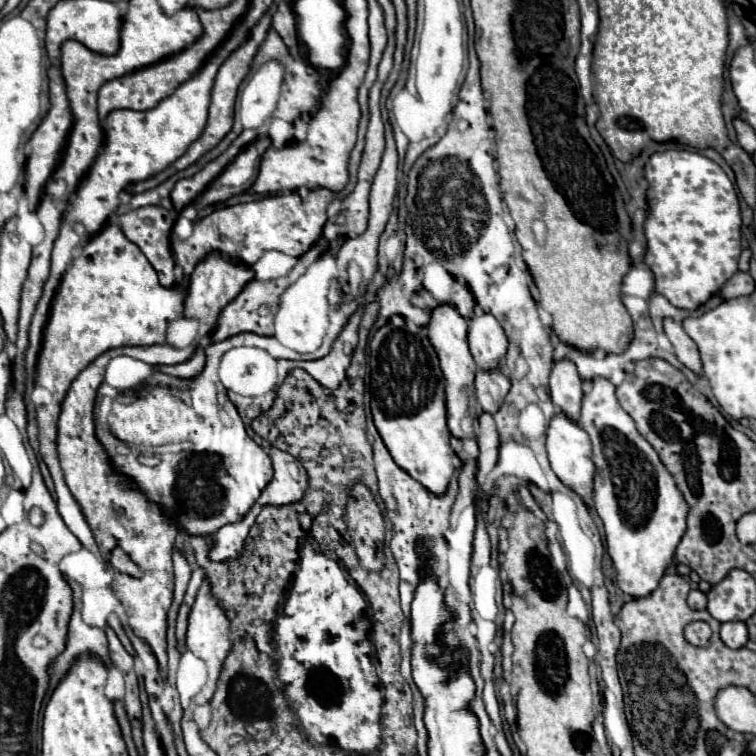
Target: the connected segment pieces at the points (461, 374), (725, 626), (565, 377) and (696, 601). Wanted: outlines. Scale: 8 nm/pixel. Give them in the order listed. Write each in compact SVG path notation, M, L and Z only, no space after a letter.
M442 303L432 309L432 317L428 323L428 339L434 345L440 367L444 373L444 385L446 385L446 411L448 411L448 427L454 437L474 437L472 419L476 417L476 397L474 397L474 373L476 363L470 355L466 333L468 333L466 319L456 311L454 305Z
M742 621L722 623L720 639L722 639L728 647L732 647L732 649L744 647L746 641L748 641L748 627L746 627L746 623L742 623Z
M554 361L550 371L550 397L558 409L570 415L570 419L578 419L582 401L582 379L578 375L574 361Z
M700 589L690 591L690 595L688 595L688 605L690 605L692 609L706 609L706 593L702 593Z

